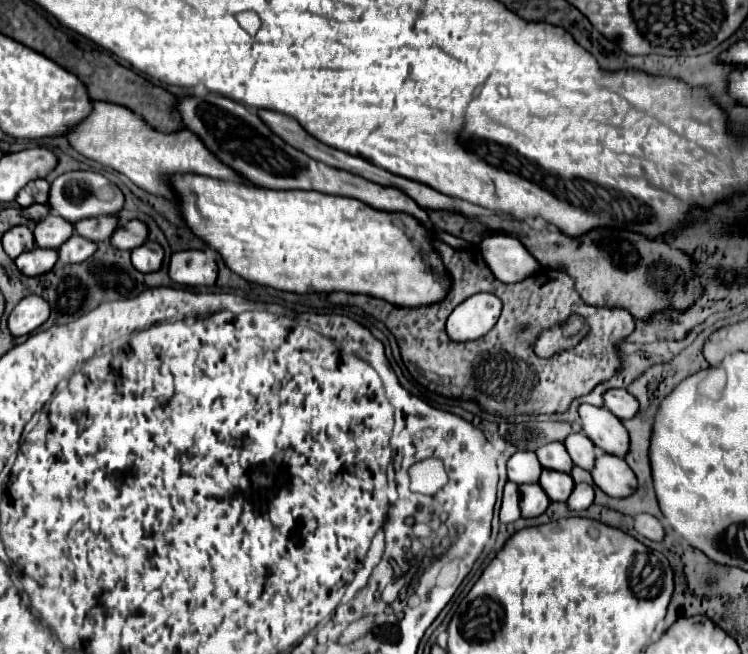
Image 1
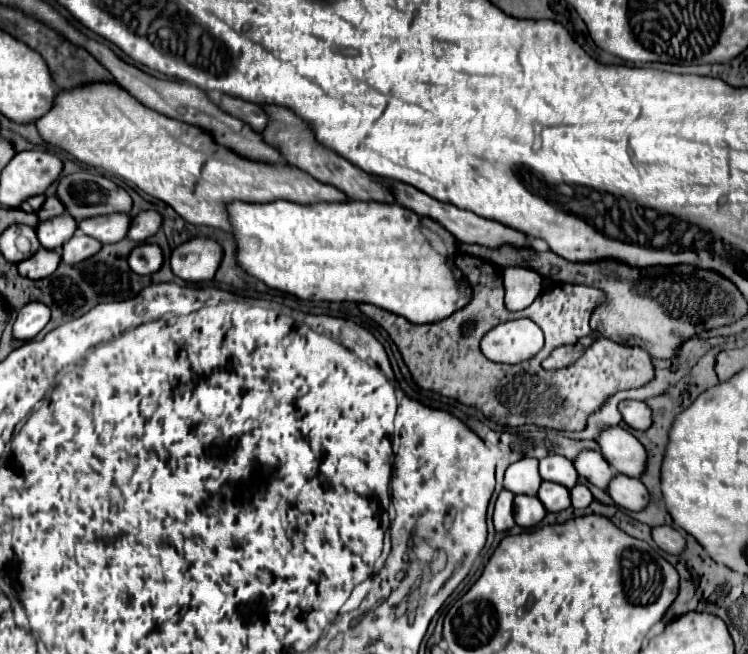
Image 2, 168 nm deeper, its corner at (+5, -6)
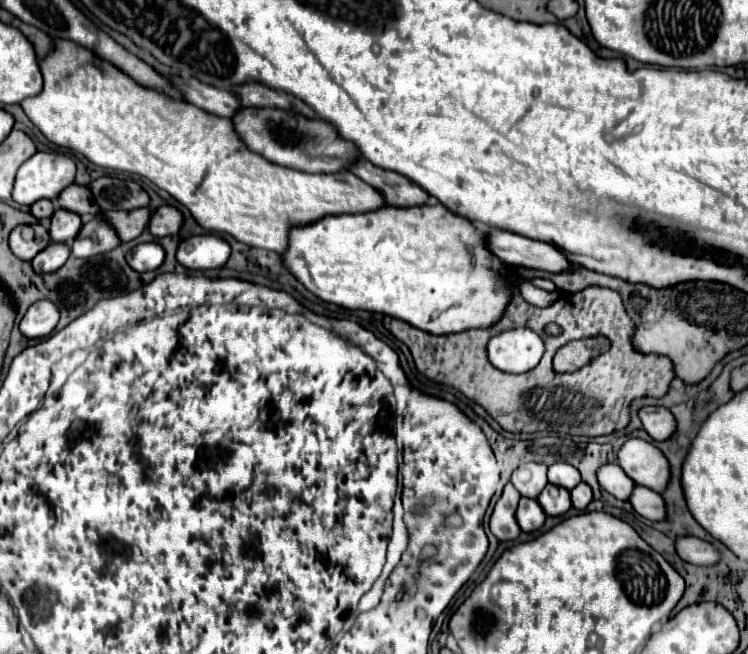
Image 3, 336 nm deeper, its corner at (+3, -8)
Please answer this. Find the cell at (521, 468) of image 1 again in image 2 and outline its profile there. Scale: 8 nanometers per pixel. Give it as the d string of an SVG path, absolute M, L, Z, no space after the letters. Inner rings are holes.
M522 458L508 466L504 476L504 488L512 490L514 494L528 494L536 496L542 478L538 474L538 460L536 458Z

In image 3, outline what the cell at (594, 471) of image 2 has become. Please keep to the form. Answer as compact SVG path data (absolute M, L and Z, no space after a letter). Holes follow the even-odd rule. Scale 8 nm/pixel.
M616 462L604 464L604 468L600 468L600 472L596 472L596 476L598 476L602 490L610 492L612 496L616 496L620 500L628 500L632 488L634 488L634 482L624 474L624 470Z

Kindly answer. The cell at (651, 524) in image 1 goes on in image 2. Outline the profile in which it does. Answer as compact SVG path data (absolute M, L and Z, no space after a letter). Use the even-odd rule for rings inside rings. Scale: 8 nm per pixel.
M656 526L652 528L654 542L668 554L682 554L686 548L686 538L672 526Z

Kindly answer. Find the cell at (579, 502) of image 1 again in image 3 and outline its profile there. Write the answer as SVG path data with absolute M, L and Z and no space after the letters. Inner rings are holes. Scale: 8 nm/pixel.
M580 482L570 494L572 494L572 506L578 510L586 510L586 506L592 502L592 490L584 482Z

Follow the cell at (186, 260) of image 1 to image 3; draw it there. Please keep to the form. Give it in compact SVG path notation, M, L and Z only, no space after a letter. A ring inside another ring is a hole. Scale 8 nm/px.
M212 234L190 236L182 240L176 254L176 260L188 270L222 268L228 258L230 258L228 242Z

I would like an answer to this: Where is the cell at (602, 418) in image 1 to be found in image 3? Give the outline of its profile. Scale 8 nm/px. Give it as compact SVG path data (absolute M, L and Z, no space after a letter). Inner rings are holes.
M628 438L616 454L620 468L636 484L646 486L654 492L662 492L670 478L670 466L664 454L650 442Z

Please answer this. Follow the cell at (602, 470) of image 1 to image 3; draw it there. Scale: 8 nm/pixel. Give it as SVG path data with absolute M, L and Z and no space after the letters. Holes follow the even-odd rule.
M634 486L632 496L630 496L630 504L640 516L654 520L654 522L662 520L666 514L662 496L658 492L652 492L650 488L644 488L644 486Z

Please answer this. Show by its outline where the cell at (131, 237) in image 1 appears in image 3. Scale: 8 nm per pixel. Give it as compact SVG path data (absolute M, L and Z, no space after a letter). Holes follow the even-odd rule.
M160 206L158 210L152 212L148 230L152 232L152 236L162 238L162 236L178 234L180 226L182 226L182 214L172 206Z

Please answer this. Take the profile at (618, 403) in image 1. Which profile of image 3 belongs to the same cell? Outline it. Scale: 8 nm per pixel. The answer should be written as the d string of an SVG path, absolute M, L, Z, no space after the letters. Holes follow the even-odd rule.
M644 406L638 410L638 418L642 422L642 428L654 440L668 440L676 430L674 416L662 406Z

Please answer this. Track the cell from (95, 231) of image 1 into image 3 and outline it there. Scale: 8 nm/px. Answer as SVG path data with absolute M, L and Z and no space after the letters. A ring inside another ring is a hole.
M138 208L132 212L100 212L102 216L118 234L122 242L130 242L140 236L140 232L148 226L150 220L150 210L148 208Z

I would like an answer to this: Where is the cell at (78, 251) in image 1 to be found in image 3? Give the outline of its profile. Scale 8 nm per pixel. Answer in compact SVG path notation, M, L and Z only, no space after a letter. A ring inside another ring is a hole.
M92 218L82 226L82 230L74 238L70 250L72 250L74 258L88 258L88 256L110 252L118 244L120 244L120 238L110 228L110 224L106 224L106 220L102 220L102 218L100 220Z

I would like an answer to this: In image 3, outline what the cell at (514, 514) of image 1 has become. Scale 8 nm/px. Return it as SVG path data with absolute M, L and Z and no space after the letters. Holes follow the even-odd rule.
M506 484L500 500L494 506L494 512L490 516L490 532L500 540L514 540L520 534L520 526L514 518L516 506L518 506L520 494L516 492L516 488L512 484Z

